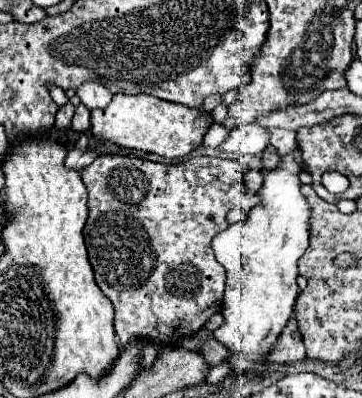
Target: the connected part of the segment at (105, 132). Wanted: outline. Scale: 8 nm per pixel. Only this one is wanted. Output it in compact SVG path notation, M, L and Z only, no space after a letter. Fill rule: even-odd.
M115 94L107 108L91 110L91 134L97 140L107 140L123 148L145 150L167 158L187 156L191 150L201 146L211 122L211 116L201 116L199 110L175 102L165 102L149 94Z

